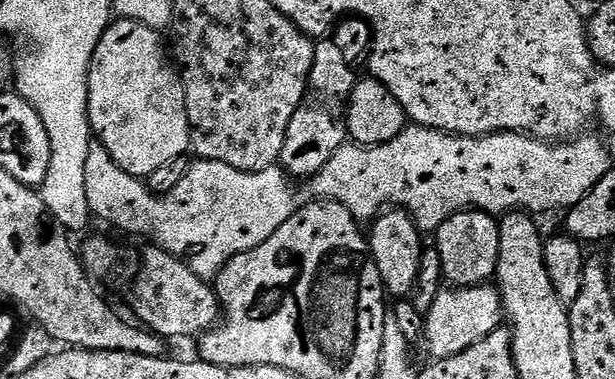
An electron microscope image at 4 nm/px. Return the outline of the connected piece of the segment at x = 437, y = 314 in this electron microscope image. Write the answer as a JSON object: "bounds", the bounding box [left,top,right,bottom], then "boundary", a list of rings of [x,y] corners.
{"bounds":[422,285,504,360],"boundary":[[[495,285],[442,288],[426,312],[422,346],[428,349],[429,359],[432,360],[458,356],[480,340],[486,340],[490,332],[501,329],[503,314],[504,299]]]}

